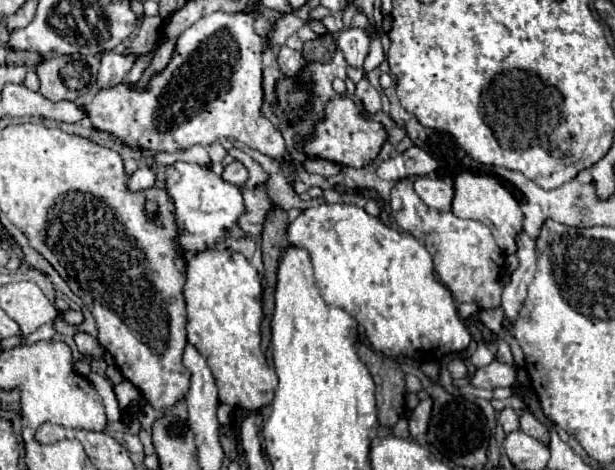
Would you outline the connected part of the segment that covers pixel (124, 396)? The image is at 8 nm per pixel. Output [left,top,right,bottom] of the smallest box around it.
[115,380,139,412]

